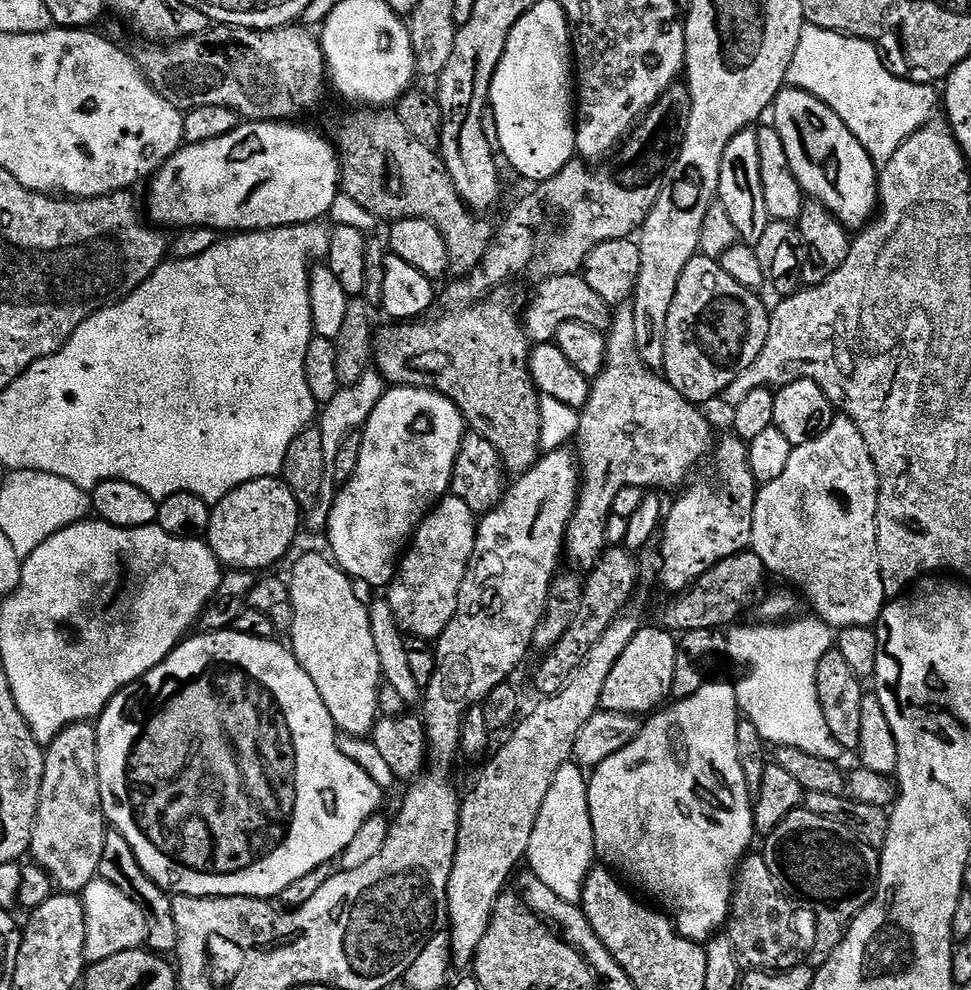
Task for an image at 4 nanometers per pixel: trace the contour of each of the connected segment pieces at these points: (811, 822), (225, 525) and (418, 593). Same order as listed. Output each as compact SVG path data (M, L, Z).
M801 806L794 809L772 832L767 833L762 849L766 866L770 866L776 879L788 889L791 896L796 896L808 905L816 916L816 941L810 957L811 967L818 969L828 961L830 954L838 950L844 940L844 933L852 925L852 920L872 901L876 893L876 882L880 879L880 857L877 849L871 848L867 842L854 836L846 826L838 822L830 822L830 818L818 818L818 814L810 814Z
M275 476L251 480L230 490L230 494L217 500L211 509L206 537L208 547L225 569L253 574L275 569L272 567L291 550L302 515L294 494L283 479Z
M451 494L444 497L421 522L415 536L410 541L406 555L398 565L398 574L386 589L386 599L390 610L394 610L396 620L400 623L401 632L409 637L435 642L446 630L446 626L454 618L458 606L458 590L466 578L466 570L470 558L474 554L476 541L477 513L462 502L462 498Z

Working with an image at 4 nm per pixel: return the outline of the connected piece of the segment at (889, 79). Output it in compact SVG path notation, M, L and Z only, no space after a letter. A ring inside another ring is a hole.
M805 23L802 38L798 42L798 50L794 50L794 62L790 62L787 83L793 88L801 88L826 106L830 106L830 110L834 110L834 114L842 118L842 122L851 130L854 138L862 142L866 154L870 154L870 158L877 166L890 162L898 146L902 146L902 142L906 142L910 134L914 134L923 124L933 119L935 112L932 111L938 108L937 89L927 84L916 85L914 82L896 77L884 65L881 49L875 43L820 29L809 23Z

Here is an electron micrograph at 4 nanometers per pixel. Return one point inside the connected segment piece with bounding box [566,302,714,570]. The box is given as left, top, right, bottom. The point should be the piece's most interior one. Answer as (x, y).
(625, 428)

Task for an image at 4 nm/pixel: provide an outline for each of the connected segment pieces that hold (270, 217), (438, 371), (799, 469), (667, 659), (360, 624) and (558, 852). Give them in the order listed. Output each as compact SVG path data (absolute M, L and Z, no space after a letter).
M275 120L244 122L230 134L214 138L214 142L184 144L147 185L147 219L165 229L212 228L219 234L239 234L286 228L289 224L310 224L327 217L336 196L342 192L340 158L331 139L323 140L298 125Z
M501 286L488 293L477 304L448 310L437 320L421 319L419 322L392 322L375 333L374 368L380 371L392 386L406 388L431 388L441 392L464 415L465 425L482 434L486 442L498 450L509 473L528 472L542 455L540 447L540 393L532 384L528 373L530 341L521 320L522 300L516 297L512 286Z
M837 415L833 419L832 425L818 438L814 438L805 444L798 444L793 447L790 454L790 462L786 462L786 470L782 470L779 478L774 478L774 482L763 485L756 493L756 505L754 506L754 526L752 527L752 547L751 551L762 558L765 569L776 576L781 576L784 580L789 580L793 584L793 589L800 588L801 597L808 596L812 603L812 608L817 617L823 620L829 628L839 630L846 626L866 626L873 627L879 620L886 603L884 587L882 586L882 574L880 573L880 555L876 545L876 511L878 510L878 494L880 493L880 475L876 473L874 462L870 458L870 450L866 446L866 438L862 438L862 430L854 426L854 422L849 416Z
M641 627L640 632L634 634L630 646L626 646L622 658L614 662L614 670L610 670L606 678L606 687L600 699L601 709L605 712L625 712L627 716L657 711L672 694L677 643L677 637L667 628Z
M308 552L298 557L292 576L287 577L294 606L290 651L302 670L310 674L310 682L318 686L337 729L343 735L367 737L378 719L382 683L378 650L374 650L374 634L370 634L368 604L360 601L352 577L324 556Z
M569 762L560 767L558 774L554 774L550 794L546 794L546 802L542 802L534 834L530 834L526 864L534 875L550 886L550 890L554 890L554 894L558 894L558 898L580 904L584 898L584 883L596 859L586 772L579 764Z

